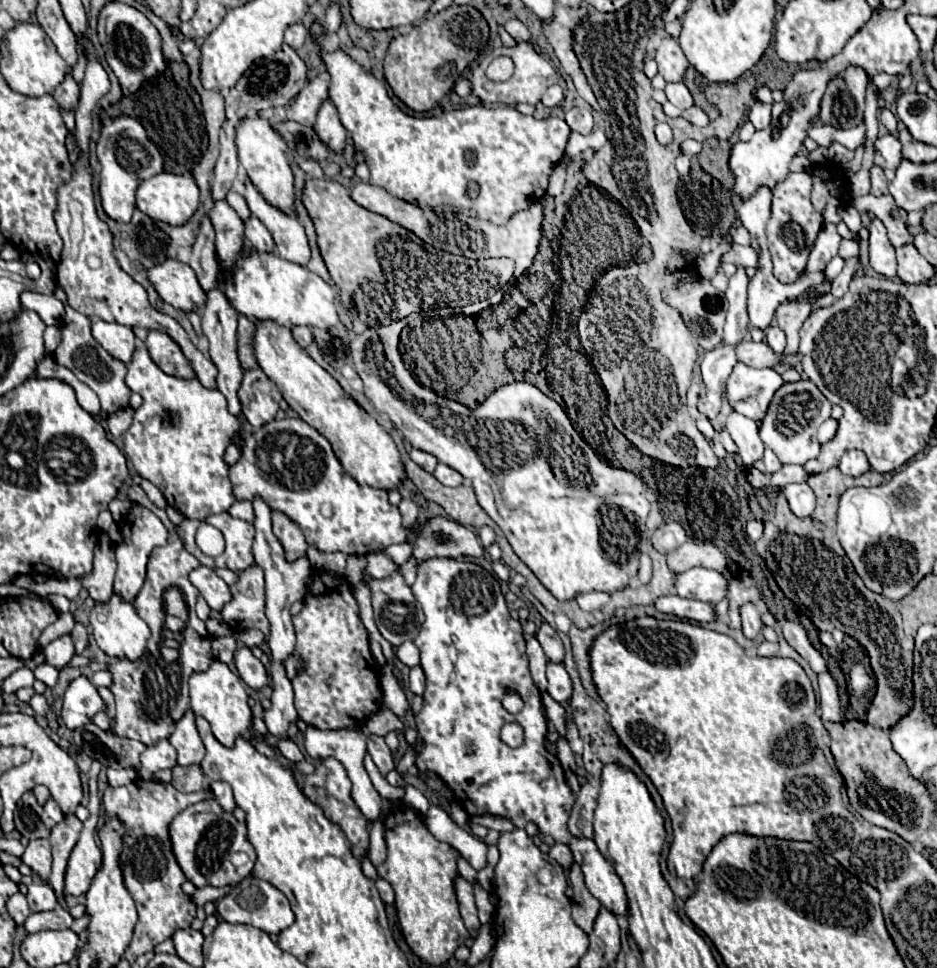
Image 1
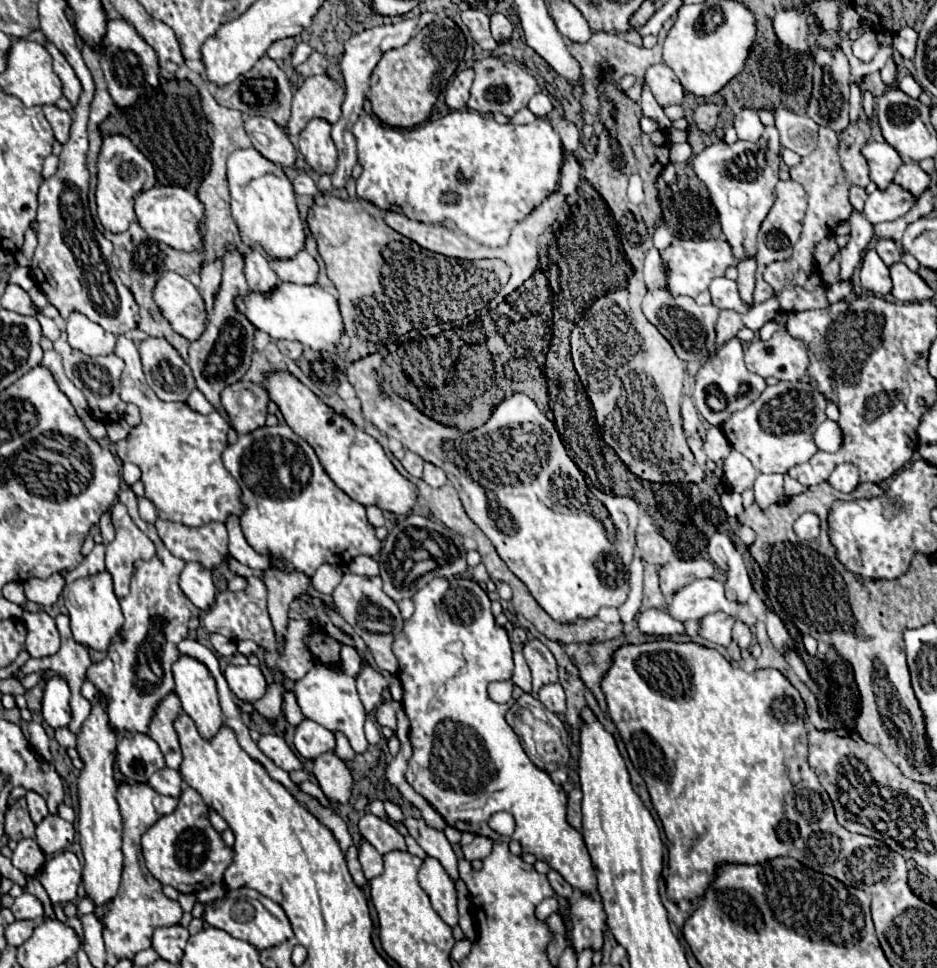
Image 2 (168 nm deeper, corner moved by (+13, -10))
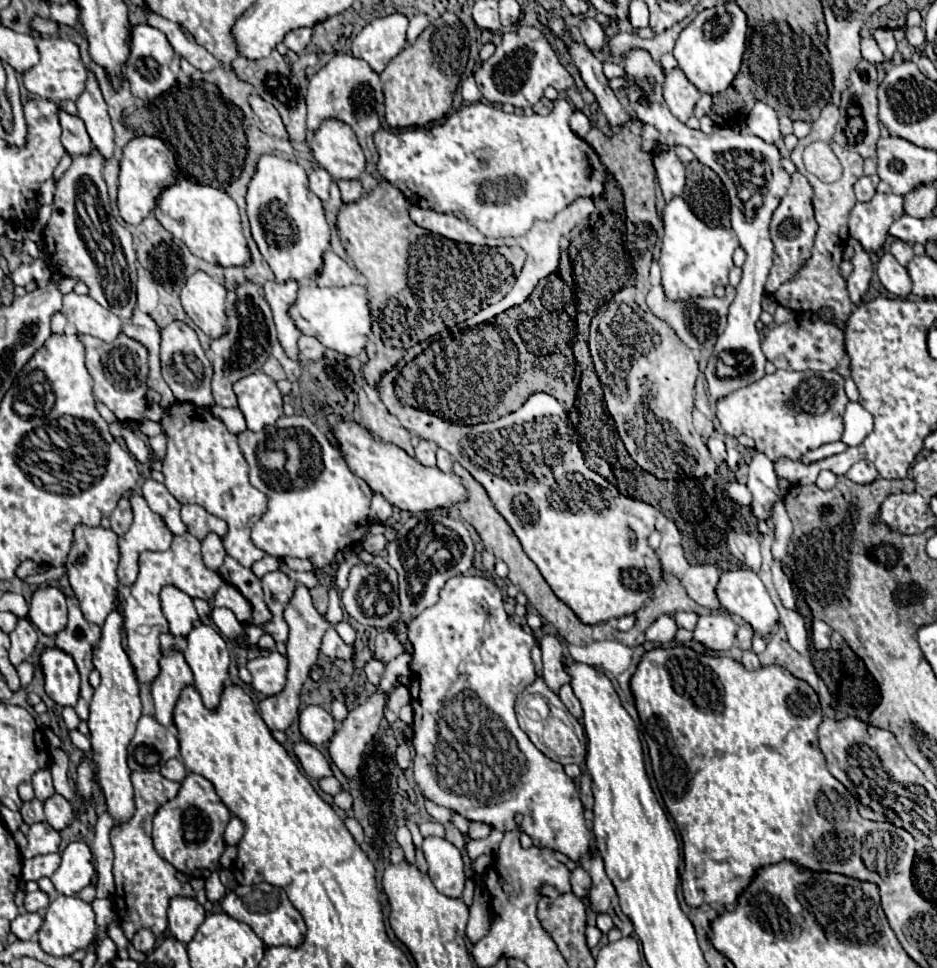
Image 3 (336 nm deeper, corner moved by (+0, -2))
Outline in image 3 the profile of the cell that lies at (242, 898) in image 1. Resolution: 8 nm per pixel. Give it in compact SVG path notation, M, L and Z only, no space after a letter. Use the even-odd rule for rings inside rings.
M262 882L258 886L252 886L252 888L238 886L236 890L230 890L220 900L220 906L232 918L248 924L254 930L254 934L266 946L292 946L292 948L296 948L304 940L306 926L302 922L302 916L292 906L292 902L288 900L288 896L286 896L286 892L282 888L276 888L276 886L266 884L266 882Z

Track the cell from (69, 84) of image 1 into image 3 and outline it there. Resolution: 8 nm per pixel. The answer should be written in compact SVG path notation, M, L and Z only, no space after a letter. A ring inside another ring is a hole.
M60 110L60 126L62 126L62 146L64 150L74 158L74 156L84 156L86 152L92 150L90 146L90 136L86 132L86 126L78 116L66 114Z

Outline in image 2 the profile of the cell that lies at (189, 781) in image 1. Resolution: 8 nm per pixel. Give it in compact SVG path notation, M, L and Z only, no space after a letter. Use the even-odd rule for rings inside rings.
M163 768L161 772L155 772L151 778L149 778L149 786L163 794L163 796L173 796L173 798L179 798L181 796L181 786L183 786L183 778L177 770L171 770L171 768Z

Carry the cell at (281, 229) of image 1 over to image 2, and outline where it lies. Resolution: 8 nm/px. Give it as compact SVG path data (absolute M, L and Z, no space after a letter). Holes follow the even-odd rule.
M301 250L293 260L269 260L269 264L283 282L293 284L315 284L319 272L317 262L305 250Z

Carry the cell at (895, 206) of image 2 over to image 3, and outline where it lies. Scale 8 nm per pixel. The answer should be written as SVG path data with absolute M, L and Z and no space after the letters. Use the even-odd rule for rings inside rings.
M874 194L866 204L856 202L850 210L850 238L868 254L880 252L888 238L888 228L904 214L902 198L896 194Z

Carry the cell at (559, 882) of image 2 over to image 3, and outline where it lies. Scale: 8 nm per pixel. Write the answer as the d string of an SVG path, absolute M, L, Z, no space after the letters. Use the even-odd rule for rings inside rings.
M576 868L570 876L570 882L572 882L572 892L578 896L578 898L586 898L588 892L590 892L590 876L584 868Z

